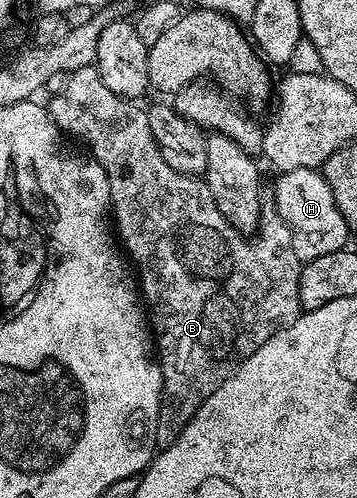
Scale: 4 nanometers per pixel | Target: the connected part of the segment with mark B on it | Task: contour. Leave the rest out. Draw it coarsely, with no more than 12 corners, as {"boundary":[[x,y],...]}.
{"boundary":[[96,67],[49,117],[86,141],[161,362],[157,444],[271,339],[237,230]]}

